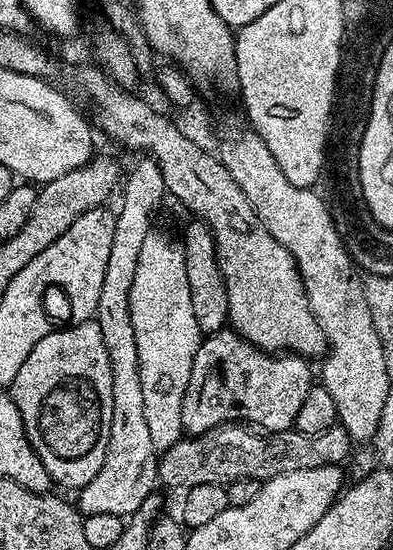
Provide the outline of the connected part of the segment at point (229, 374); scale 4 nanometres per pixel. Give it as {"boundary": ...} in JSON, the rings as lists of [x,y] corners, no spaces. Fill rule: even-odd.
{"boundary":[[[221,327],[216,333],[207,334],[201,340],[199,351],[194,355],[190,383],[182,401],[182,427],[185,434],[205,433],[217,429],[220,425],[243,421],[269,433],[293,428],[306,403],[306,395],[314,386],[312,369],[308,365],[311,364],[297,354],[285,352],[283,355],[273,355],[256,345],[251,345],[231,327]],[[236,353],[244,353],[244,377],[239,373],[240,361],[236,358]]]}

